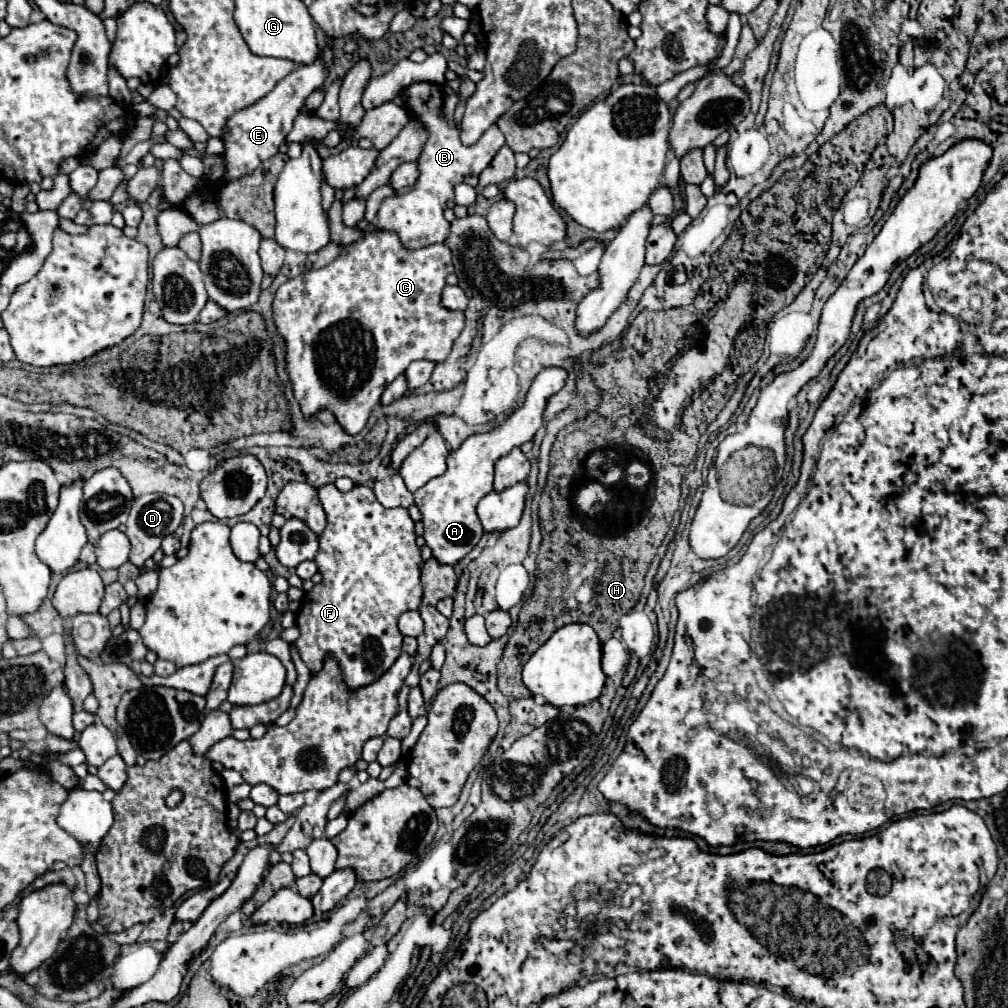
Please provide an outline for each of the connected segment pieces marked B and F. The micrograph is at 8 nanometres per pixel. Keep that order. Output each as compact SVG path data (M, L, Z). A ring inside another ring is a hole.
M419 81L419 83L407 85L403 89L403 93L407 97L405 107L409 109L409 115L429 133L429 137L421 149L421 155L417 157L419 177L417 177L413 189L407 193L391 195L391 197L383 199L379 213L377 213L375 229L397 233L405 249L419 249L419 247L447 241L451 225L443 217L443 211L447 209L447 201L453 199L455 185L459 185L463 181L463 177L467 177L467 175L479 175L491 163L495 153L505 145L505 137L497 125L491 125L483 133L479 143L465 147L459 141L455 123L449 123L445 119L445 115L441 115L441 107L443 107L443 99L445 99L445 91L441 85Z
M335 485L321 487L319 501L327 515L327 527L319 535L321 547L319 555L315 557L323 581L313 585L313 589L299 601L295 623L301 635L293 645L297 647L311 675L321 671L327 655L333 655L339 663L345 687L349 691L357 691L377 681L401 655L403 635L397 629L397 619L409 609L419 609L423 599L423 585L419 579L423 567L421 549L415 543L415 523L409 517L409 511L403 507L385 509L375 499L373 489L365 485L355 485L355 489L347 493L341 493Z

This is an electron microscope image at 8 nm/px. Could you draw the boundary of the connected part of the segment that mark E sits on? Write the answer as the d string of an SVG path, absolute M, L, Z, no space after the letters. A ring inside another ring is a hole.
M327 47L319 55L319 59L315 63L311 63L311 67L295 67L285 79L281 79L275 85L275 89L269 95L265 95L261 101L257 101L255 105L251 105L243 111L237 111L227 121L227 131L223 135L223 143L225 143L223 155L227 159L225 181L239 179L239 175L249 175L251 171L255 171L255 167L259 167L259 163L263 163L271 155L279 153L279 145L291 131L293 121L299 115L299 109L303 107L305 99L323 85L331 59L333 59L333 55L331 55L331 49Z

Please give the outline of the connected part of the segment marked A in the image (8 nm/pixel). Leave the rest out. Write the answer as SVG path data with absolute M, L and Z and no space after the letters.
M547 367L539 371L527 391L523 405L517 411L513 411L499 427L487 433L473 433L471 437L467 437L459 449L449 453L447 471L441 477L431 479L425 487L413 493L415 505L423 515L423 525L425 525L423 537L427 545L433 549L435 559L447 565L455 565L479 543L483 535L483 527L475 507L481 501L481 497L493 489L495 459L507 455L513 447L519 447L525 441L533 439L537 429L543 425L543 413L549 397L553 397L557 391L565 387L567 377L569 373L563 367Z

